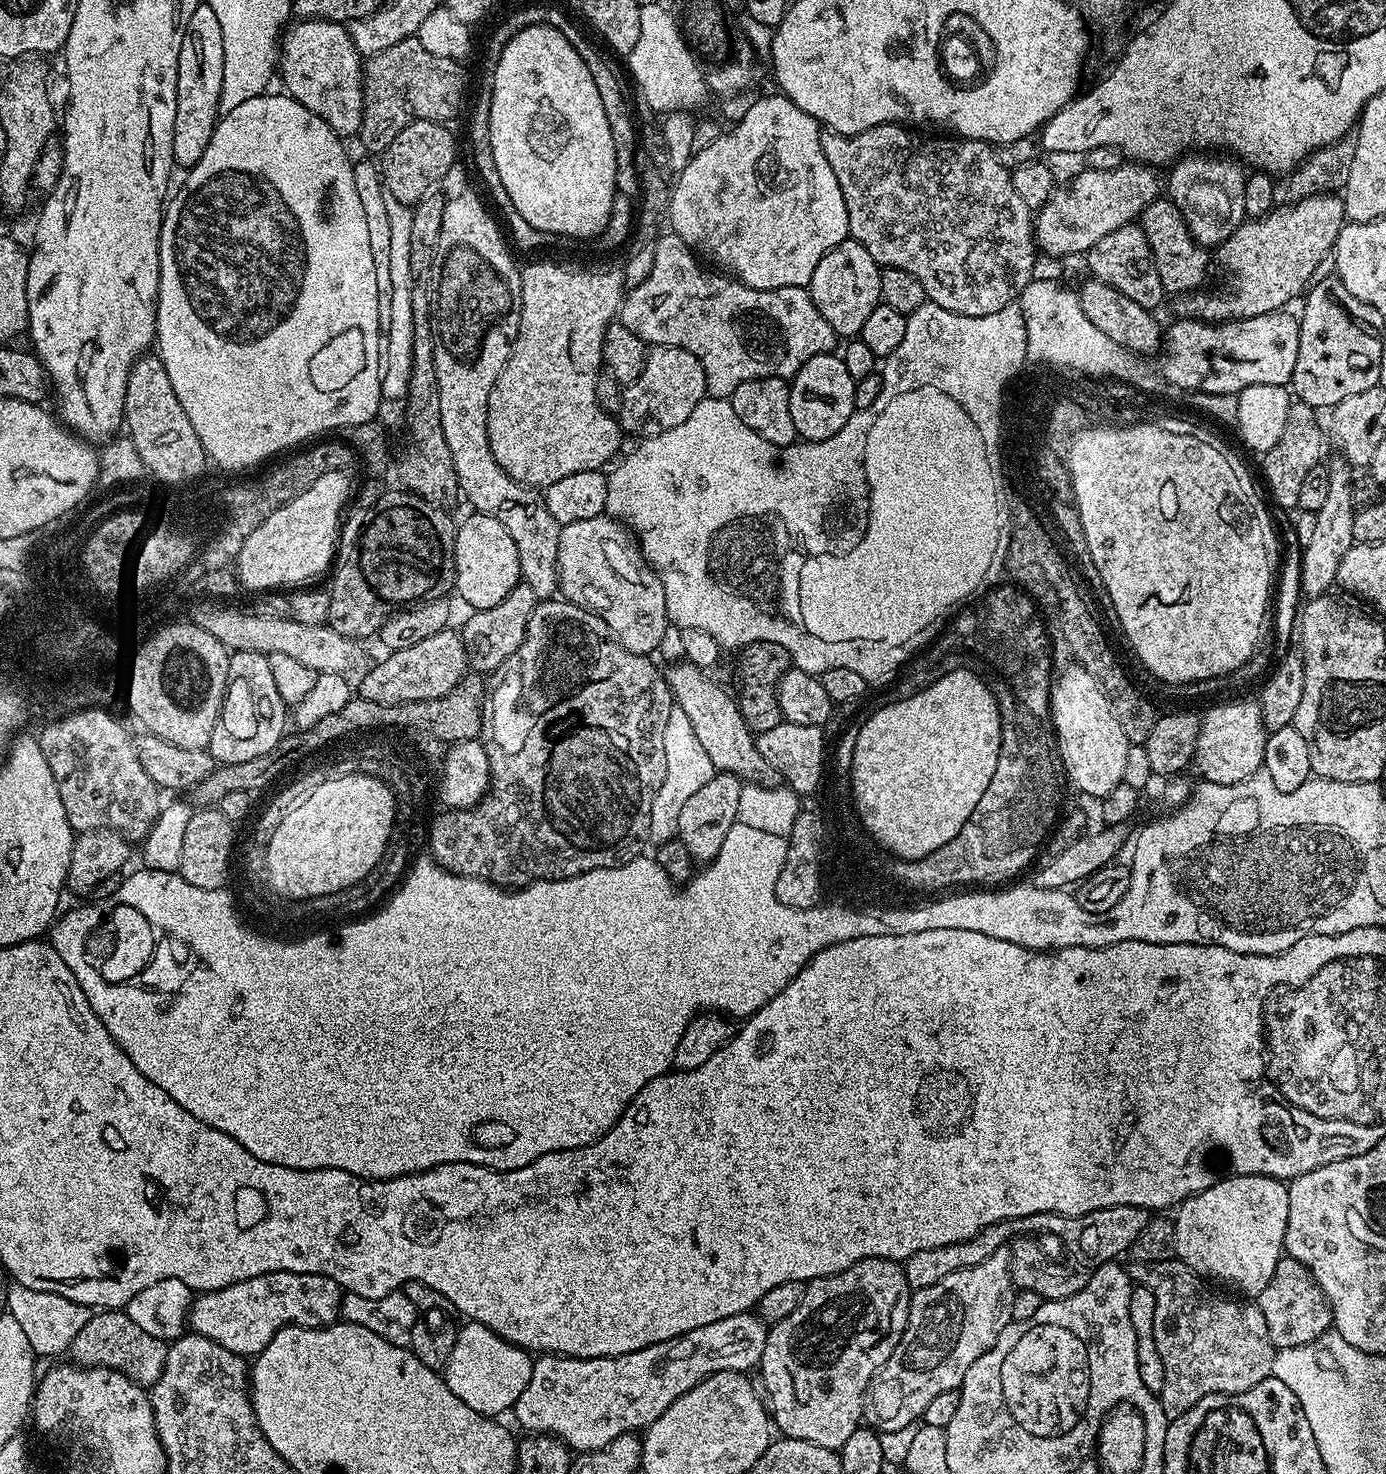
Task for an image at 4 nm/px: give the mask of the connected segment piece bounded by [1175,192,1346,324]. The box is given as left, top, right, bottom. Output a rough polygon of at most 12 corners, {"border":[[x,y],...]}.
{"border":[[1330,192],[1245,219],[1218,245],[1224,292],[1177,295],[1205,324],[1281,311],[1333,255]]}

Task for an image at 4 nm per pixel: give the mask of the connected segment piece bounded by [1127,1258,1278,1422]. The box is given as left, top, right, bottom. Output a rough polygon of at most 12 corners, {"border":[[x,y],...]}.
{"border":[[1178,1259],[1132,1262],[1154,1294],[1169,1422],[1272,1375],[1259,1303]]}

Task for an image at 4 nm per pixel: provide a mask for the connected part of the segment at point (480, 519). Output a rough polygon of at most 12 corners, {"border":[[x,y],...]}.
{"border":[[498,518],[456,530],[455,591],[479,610],[521,583],[518,549]]}

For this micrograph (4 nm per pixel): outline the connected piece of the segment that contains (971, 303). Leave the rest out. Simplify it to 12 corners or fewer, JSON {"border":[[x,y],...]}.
{"border":[[821,135],[848,235],[954,314],[1034,279],[993,145]]}

